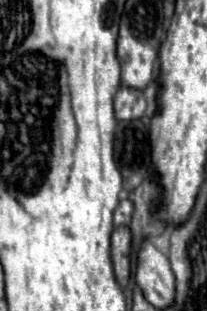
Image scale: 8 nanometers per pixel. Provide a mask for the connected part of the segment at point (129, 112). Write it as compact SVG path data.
M120 87L116 97L114 97L114 111L116 117L122 121L130 121L134 117L144 115L144 101L142 101L142 91L132 89L132 87Z

